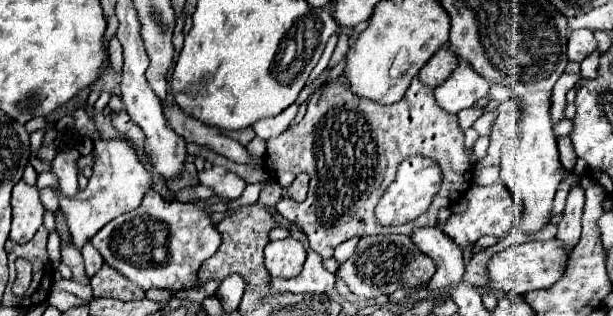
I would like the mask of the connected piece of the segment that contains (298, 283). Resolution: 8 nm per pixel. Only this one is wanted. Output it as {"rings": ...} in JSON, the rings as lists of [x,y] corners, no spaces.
{"rings":[[[308,250],[308,258],[304,268],[294,278],[270,278],[268,282],[270,294],[326,294],[332,296],[336,292],[336,276],[322,268],[322,258]]]}

